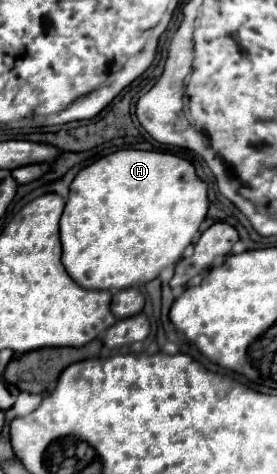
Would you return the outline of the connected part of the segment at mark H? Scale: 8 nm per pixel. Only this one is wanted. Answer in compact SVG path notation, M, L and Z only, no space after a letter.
M120 149L84 167L70 185L70 195L60 219L62 263L68 275L86 289L120 291L136 283L152 281L164 267L174 265L186 245L192 243L208 211L206 183L198 179L194 165L172 153Z

